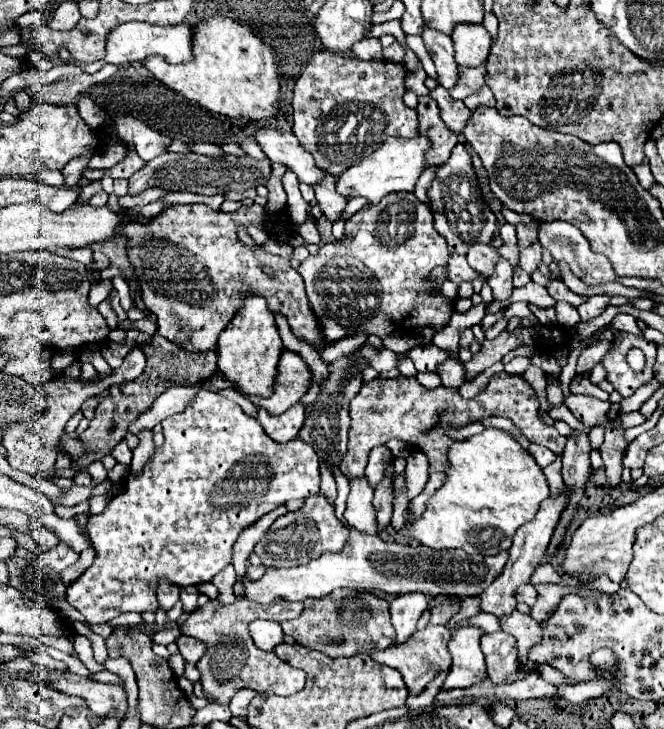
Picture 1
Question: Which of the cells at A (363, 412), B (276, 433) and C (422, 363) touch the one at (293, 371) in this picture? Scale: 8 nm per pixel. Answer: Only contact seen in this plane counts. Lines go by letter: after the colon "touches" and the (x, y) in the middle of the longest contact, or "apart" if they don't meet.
A: apart
B: touches (280, 413)
C: apart

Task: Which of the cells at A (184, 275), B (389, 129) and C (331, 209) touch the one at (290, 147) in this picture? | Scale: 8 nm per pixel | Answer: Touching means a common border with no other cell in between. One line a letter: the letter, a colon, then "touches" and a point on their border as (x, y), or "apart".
A: touches (281, 163)
B: touches (309, 153)
C: touches (320, 181)

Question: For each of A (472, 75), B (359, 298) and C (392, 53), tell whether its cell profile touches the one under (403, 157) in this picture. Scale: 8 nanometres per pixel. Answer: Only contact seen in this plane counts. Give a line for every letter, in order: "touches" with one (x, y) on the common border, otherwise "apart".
A: apart
B: touches (389, 193)
C: apart

